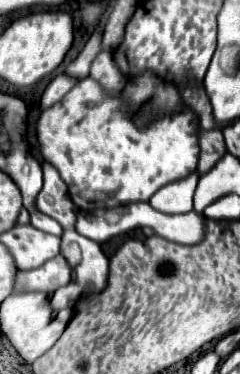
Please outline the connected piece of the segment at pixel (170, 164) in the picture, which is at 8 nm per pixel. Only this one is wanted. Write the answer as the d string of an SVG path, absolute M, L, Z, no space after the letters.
M86 77L78 81L60 103L46 109L36 125L42 159L54 165L68 185L70 199L84 211L86 203L116 207L130 201L148 201L162 183L182 179L198 165L198 117L188 109L180 115L166 115L144 129L136 129L132 113L122 105L120 95L112 97Z

